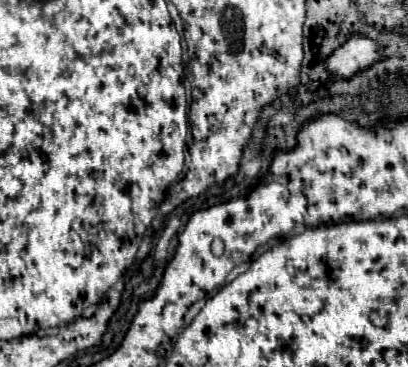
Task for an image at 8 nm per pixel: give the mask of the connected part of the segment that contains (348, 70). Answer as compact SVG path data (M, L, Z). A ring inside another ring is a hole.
M351 36L327 58L325 64L333 76L351 78L355 72L369 68L375 60L379 60L377 44L363 36Z

